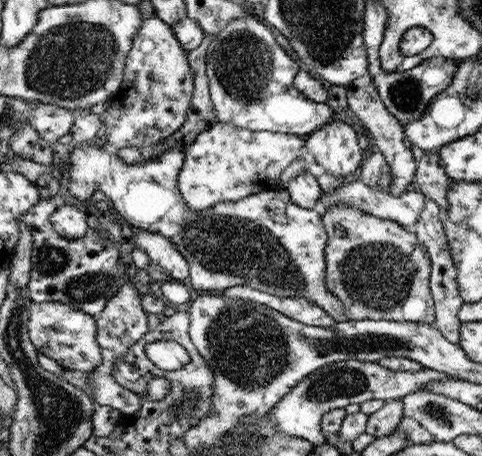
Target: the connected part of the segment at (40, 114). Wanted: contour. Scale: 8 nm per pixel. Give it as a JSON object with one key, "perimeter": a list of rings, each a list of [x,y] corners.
{"perimeter":[[[41,102],[30,104],[34,113],[30,117],[29,125],[41,136],[41,139],[51,143],[67,135],[69,129],[73,128],[74,111]]]}

